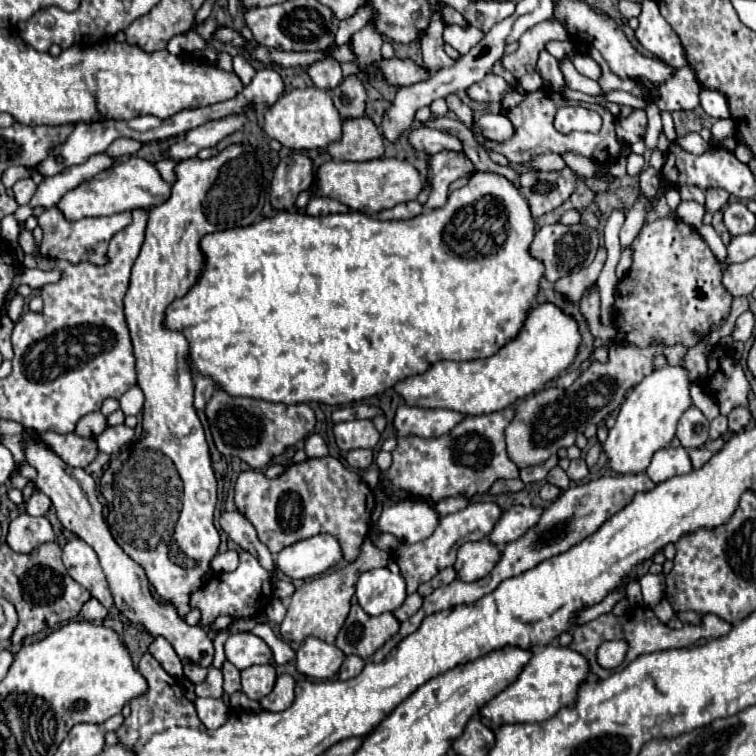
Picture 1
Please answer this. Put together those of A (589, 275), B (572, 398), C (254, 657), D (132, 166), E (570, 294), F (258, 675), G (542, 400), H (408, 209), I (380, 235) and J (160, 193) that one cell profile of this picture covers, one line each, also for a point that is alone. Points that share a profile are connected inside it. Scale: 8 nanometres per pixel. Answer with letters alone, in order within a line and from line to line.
A E
B G
C
D J
F
H
I

